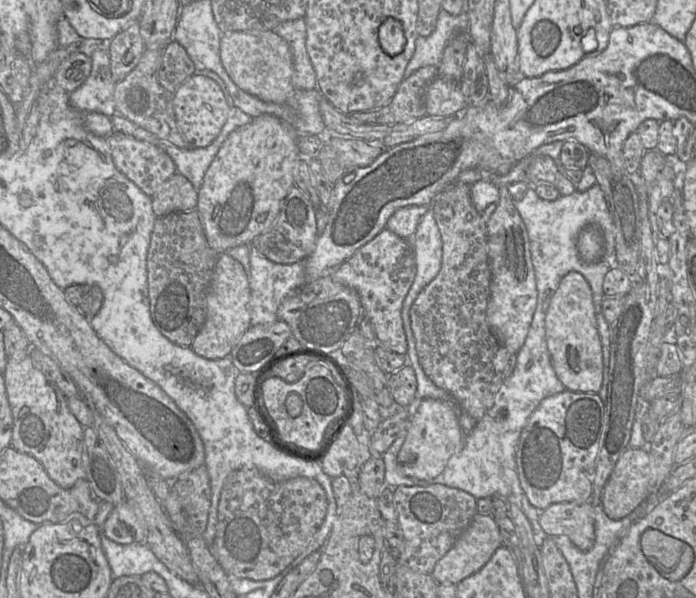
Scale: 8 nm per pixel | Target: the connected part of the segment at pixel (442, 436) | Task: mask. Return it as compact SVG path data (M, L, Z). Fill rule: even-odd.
M427 398L420 401L406 429L405 441L397 455L398 471L418 480L432 480L439 476L449 460L458 453L466 438L460 422L460 411L449 401Z

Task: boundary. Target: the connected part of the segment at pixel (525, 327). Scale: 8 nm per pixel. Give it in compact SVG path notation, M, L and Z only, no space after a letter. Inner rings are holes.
M507 185L499 189L497 207L487 221L488 256L492 273L487 320L498 341L517 355L525 343L533 320L538 291L526 225Z

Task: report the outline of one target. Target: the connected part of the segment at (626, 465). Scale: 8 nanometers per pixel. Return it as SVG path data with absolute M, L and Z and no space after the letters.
M628 448L618 459L602 495L602 507L609 518L619 520L632 513L655 492L657 468L647 448Z

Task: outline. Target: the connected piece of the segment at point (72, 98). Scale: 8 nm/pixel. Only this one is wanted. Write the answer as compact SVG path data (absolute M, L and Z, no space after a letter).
M96 49L91 55L89 76L76 90L69 93L69 104L80 112L96 112L108 117L116 115L109 53Z

